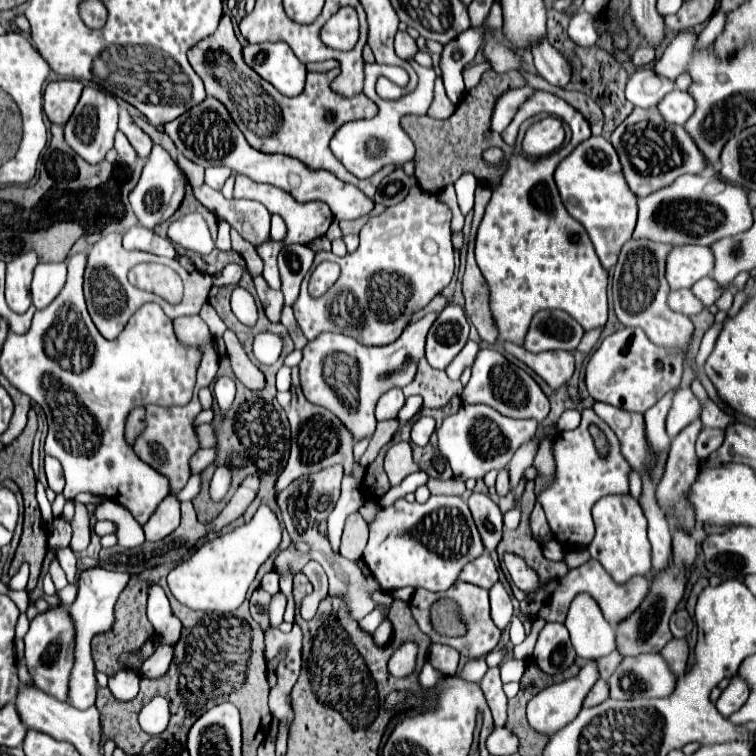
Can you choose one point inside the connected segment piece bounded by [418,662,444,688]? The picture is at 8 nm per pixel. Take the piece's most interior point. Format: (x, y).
(427, 677)

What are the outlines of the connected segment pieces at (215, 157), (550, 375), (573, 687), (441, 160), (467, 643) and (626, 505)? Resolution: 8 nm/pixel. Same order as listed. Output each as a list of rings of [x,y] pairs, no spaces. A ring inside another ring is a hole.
[[[206,96],[198,106],[190,108],[186,114],[180,118],[168,122],[164,126],[164,132],[172,138],[176,148],[192,162],[208,168],[208,166],[228,166],[236,174],[244,174],[254,182],[264,182],[264,184],[274,184],[296,196],[298,202],[308,202],[308,200],[322,200],[330,206],[335,220],[354,220],[364,214],[368,214],[374,208],[374,202],[368,200],[356,186],[344,184],[336,180],[330,172],[324,170],[306,170],[304,164],[298,160],[292,160],[288,156],[280,154],[264,154],[254,150],[244,134],[236,128],[230,112],[226,106],[216,100],[214,96]]]
[[[508,342],[504,344],[504,348],[506,348],[506,352],[516,356],[518,360],[522,360],[526,366],[530,366],[552,388],[564,386],[574,372],[574,358],[566,350],[550,350],[550,352],[530,354],[522,346],[508,344]]]
[[[588,662],[586,666],[580,668],[578,676],[574,676],[574,678],[570,678],[570,680],[566,680],[566,682],[552,684],[552,686],[544,688],[540,694],[536,694],[536,696],[528,702],[528,708],[526,708],[528,724],[530,724],[538,734],[552,736],[556,730],[560,730],[562,726],[566,726],[568,722],[572,722],[574,716],[582,710],[582,702],[584,702],[586,694],[590,692],[590,688],[594,686],[596,680],[598,680],[598,676],[596,676],[596,664],[594,664],[594,662]]]
[[[488,70],[484,72],[480,84],[464,94],[462,102],[456,106],[456,112],[450,118],[434,120],[430,116],[414,116],[414,114],[402,118],[402,128],[408,132],[408,136],[416,144],[414,176],[418,178],[420,186],[426,192],[440,192],[444,184],[456,182],[464,172],[472,172],[482,184],[488,184],[488,186],[494,186],[500,180],[502,168],[486,166],[482,154],[484,150],[496,146],[506,150],[504,154],[506,158],[510,156],[512,148],[504,144],[498,132],[490,130],[490,118],[492,118],[496,96],[500,96],[500,92],[506,92],[508,88],[518,88],[518,86],[524,86],[524,78],[518,70],[508,70],[504,74]]]
[[[454,582],[450,590],[442,592],[442,594],[436,594],[436,600],[438,598],[454,598],[458,604],[460,604],[460,610],[462,610],[462,620],[468,624],[468,632],[464,634],[464,638],[444,638],[444,636],[438,636],[438,634],[432,634],[432,640],[434,642],[442,642],[442,644],[448,644],[452,648],[456,648],[462,656],[468,656],[468,658],[478,658],[478,656],[486,656],[488,652],[492,652],[500,640],[500,630],[496,628],[496,624],[492,622],[490,618],[490,608],[488,608],[488,592],[480,586],[472,586],[468,582]]]
[[[608,494],[600,498],[592,508],[592,518],[596,526],[596,536],[586,550],[608,570],[608,574],[616,582],[626,582],[636,574],[652,572],[644,512],[640,512],[640,504],[632,494]]]

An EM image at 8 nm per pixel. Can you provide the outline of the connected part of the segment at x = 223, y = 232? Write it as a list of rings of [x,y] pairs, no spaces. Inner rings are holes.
[[[220,220],[218,222],[218,238],[216,238],[216,248],[220,250],[230,250],[230,224]]]

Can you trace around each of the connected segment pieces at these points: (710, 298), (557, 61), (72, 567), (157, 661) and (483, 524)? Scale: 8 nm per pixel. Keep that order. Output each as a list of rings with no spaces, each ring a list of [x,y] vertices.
[[[708,276],[698,280],[690,290],[706,308],[712,306],[716,302],[716,296],[720,294],[720,288],[716,288],[716,284],[712,284],[712,278],[708,278]]]
[[[542,40],[540,48],[532,48],[532,54],[538,74],[552,86],[566,88],[566,84],[570,82],[570,68],[568,62],[564,62],[564,56],[556,54],[548,40]]]
[[[62,548],[56,552],[58,556],[58,562],[62,566],[62,570],[66,572],[66,578],[68,578],[68,584],[76,584],[78,582],[78,572],[76,572],[76,556],[72,554],[70,548]]]
[[[160,644],[156,648],[156,652],[142,664],[142,676],[146,678],[158,678],[168,670],[168,664],[172,660],[172,646],[168,644]]]
[[[472,494],[468,498],[468,506],[476,528],[480,532],[482,544],[486,552],[494,552],[498,542],[502,540],[502,512],[486,494]]]

